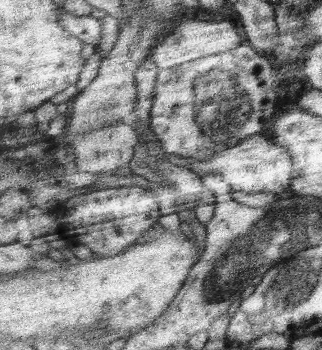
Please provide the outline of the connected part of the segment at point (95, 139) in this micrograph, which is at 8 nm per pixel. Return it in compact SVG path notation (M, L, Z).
M121 120L116 124L101 124L97 130L77 137L71 145L75 147L78 157L78 171L99 174L101 177L117 174L122 166L135 158L136 146L142 142L139 135L138 131L130 128L127 120Z

